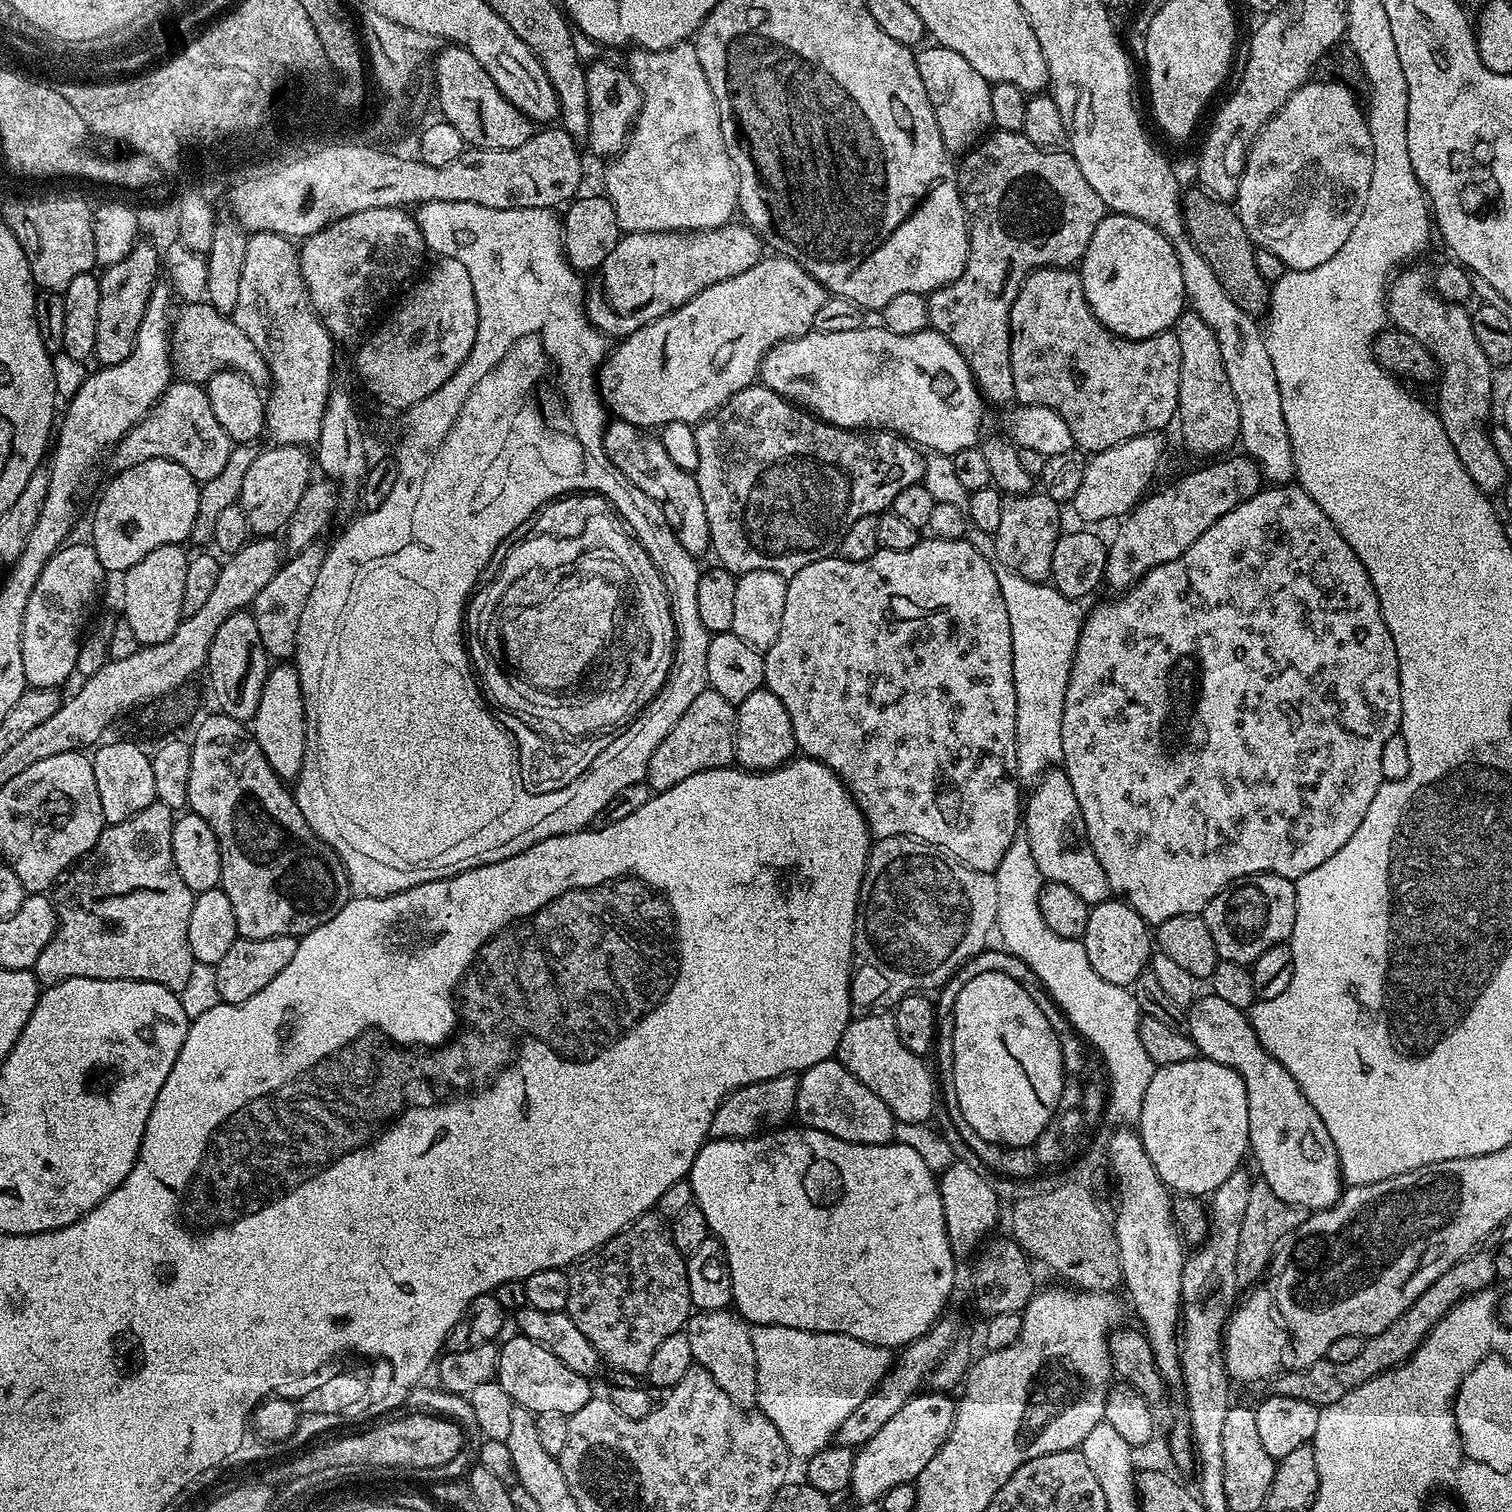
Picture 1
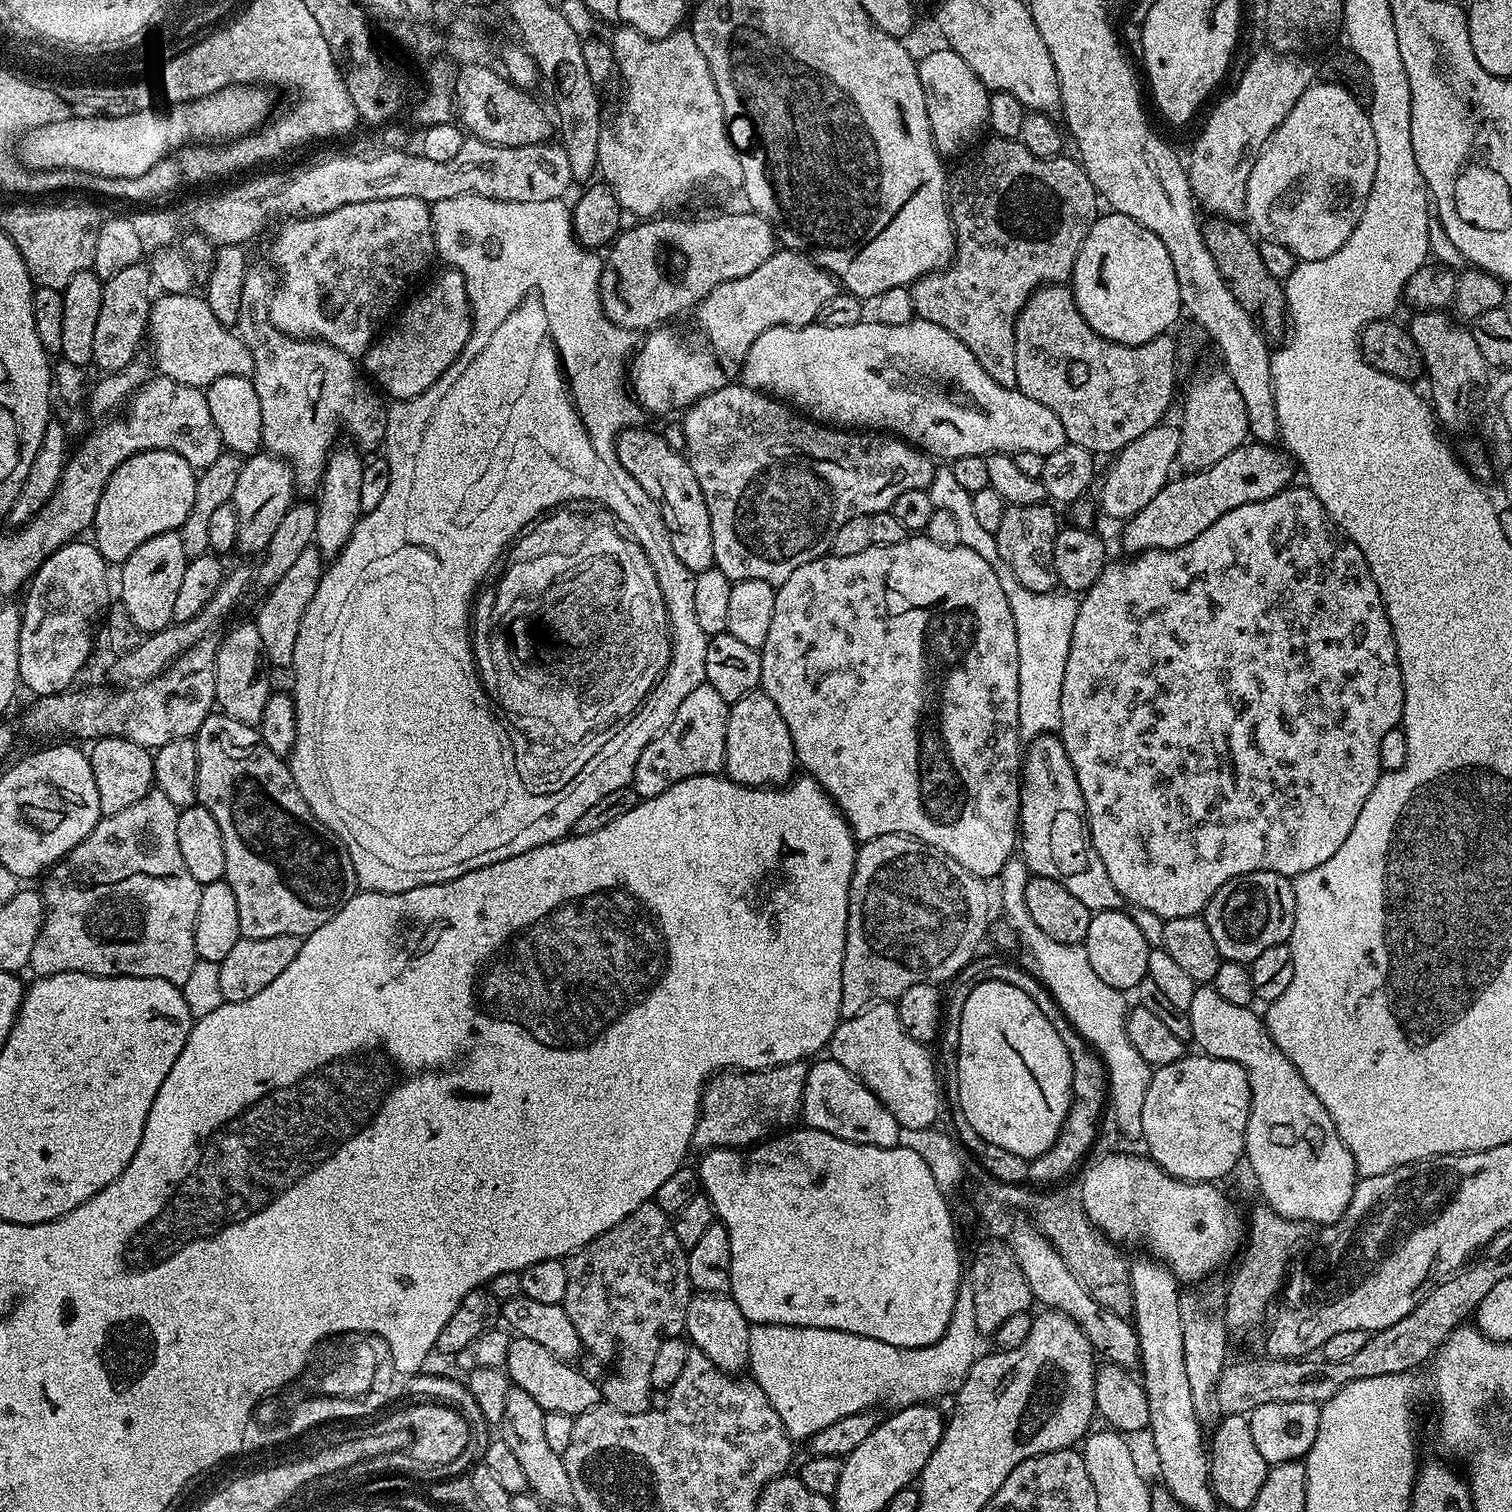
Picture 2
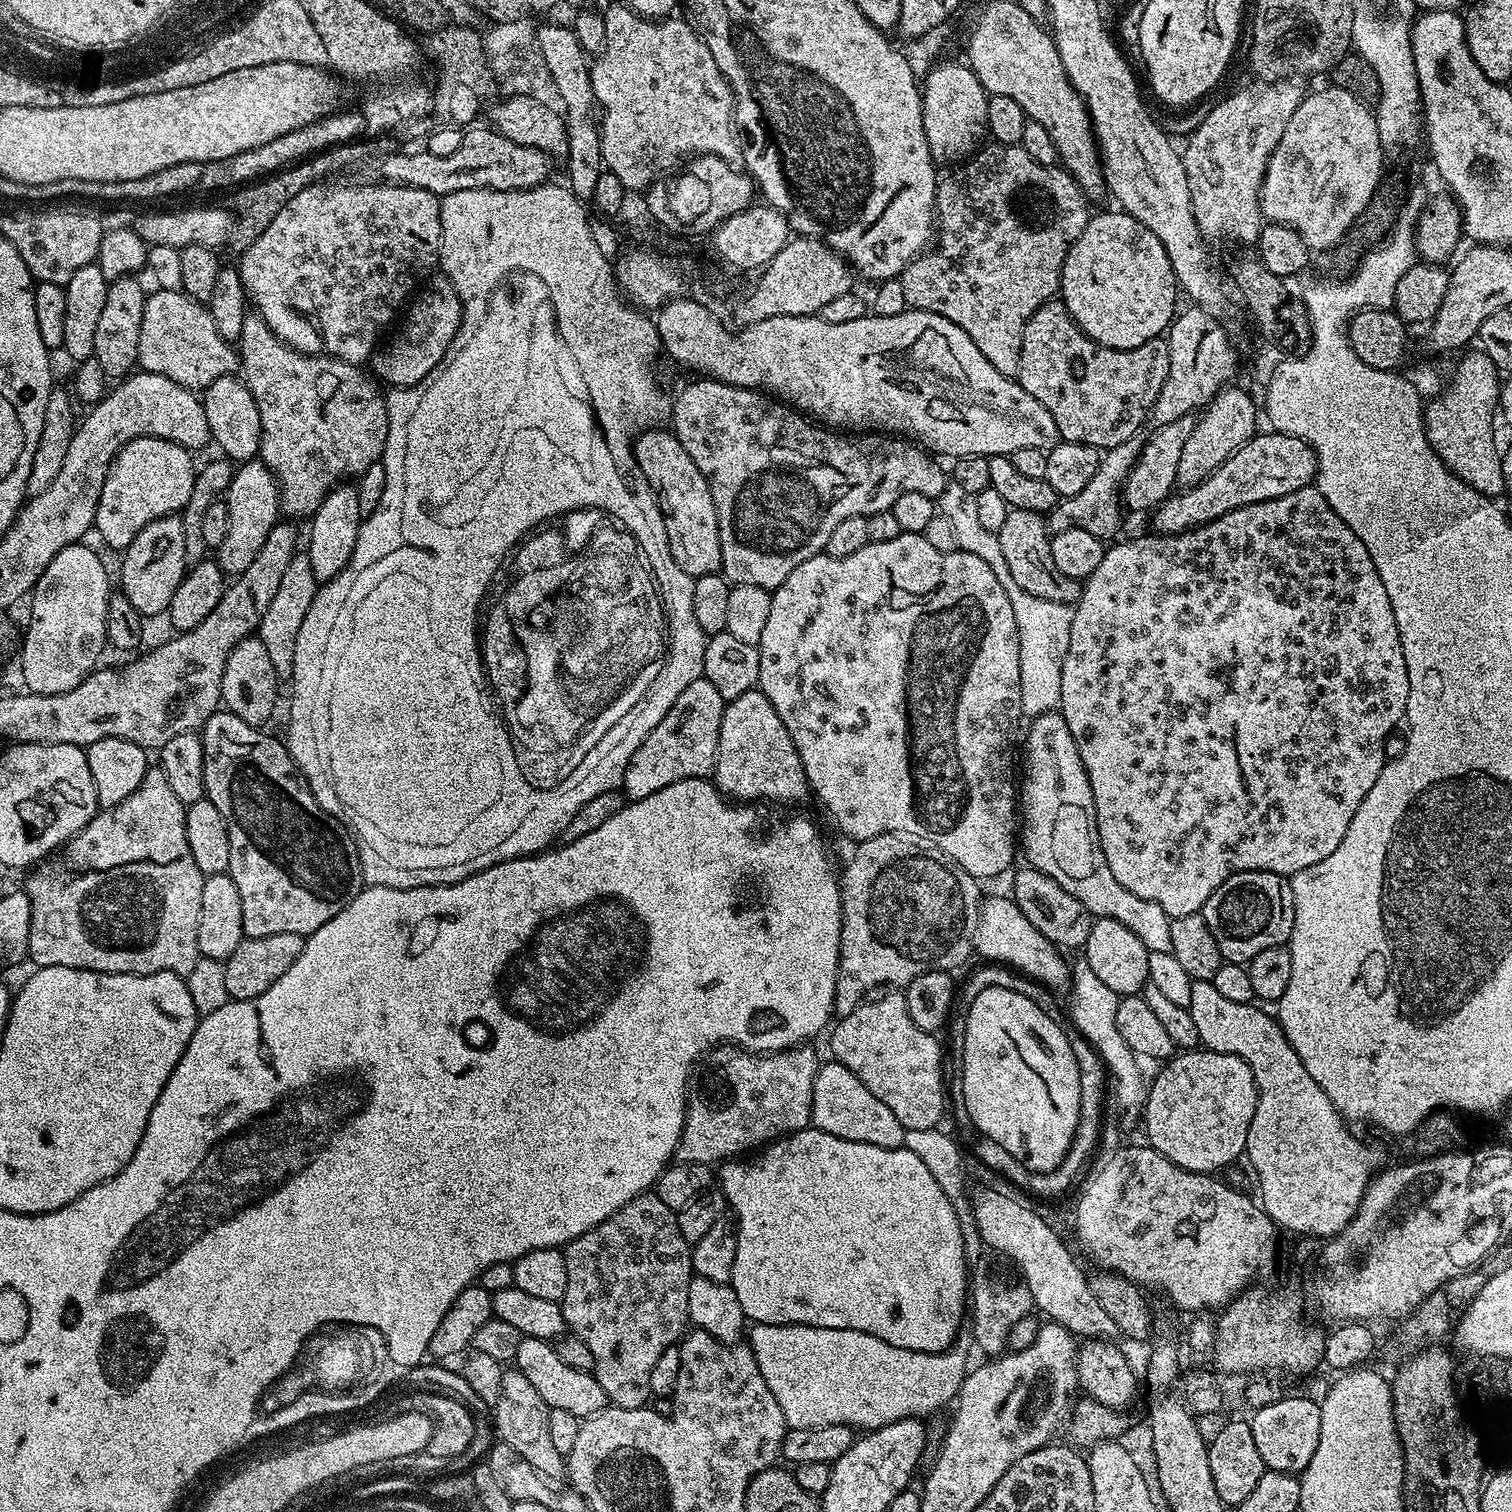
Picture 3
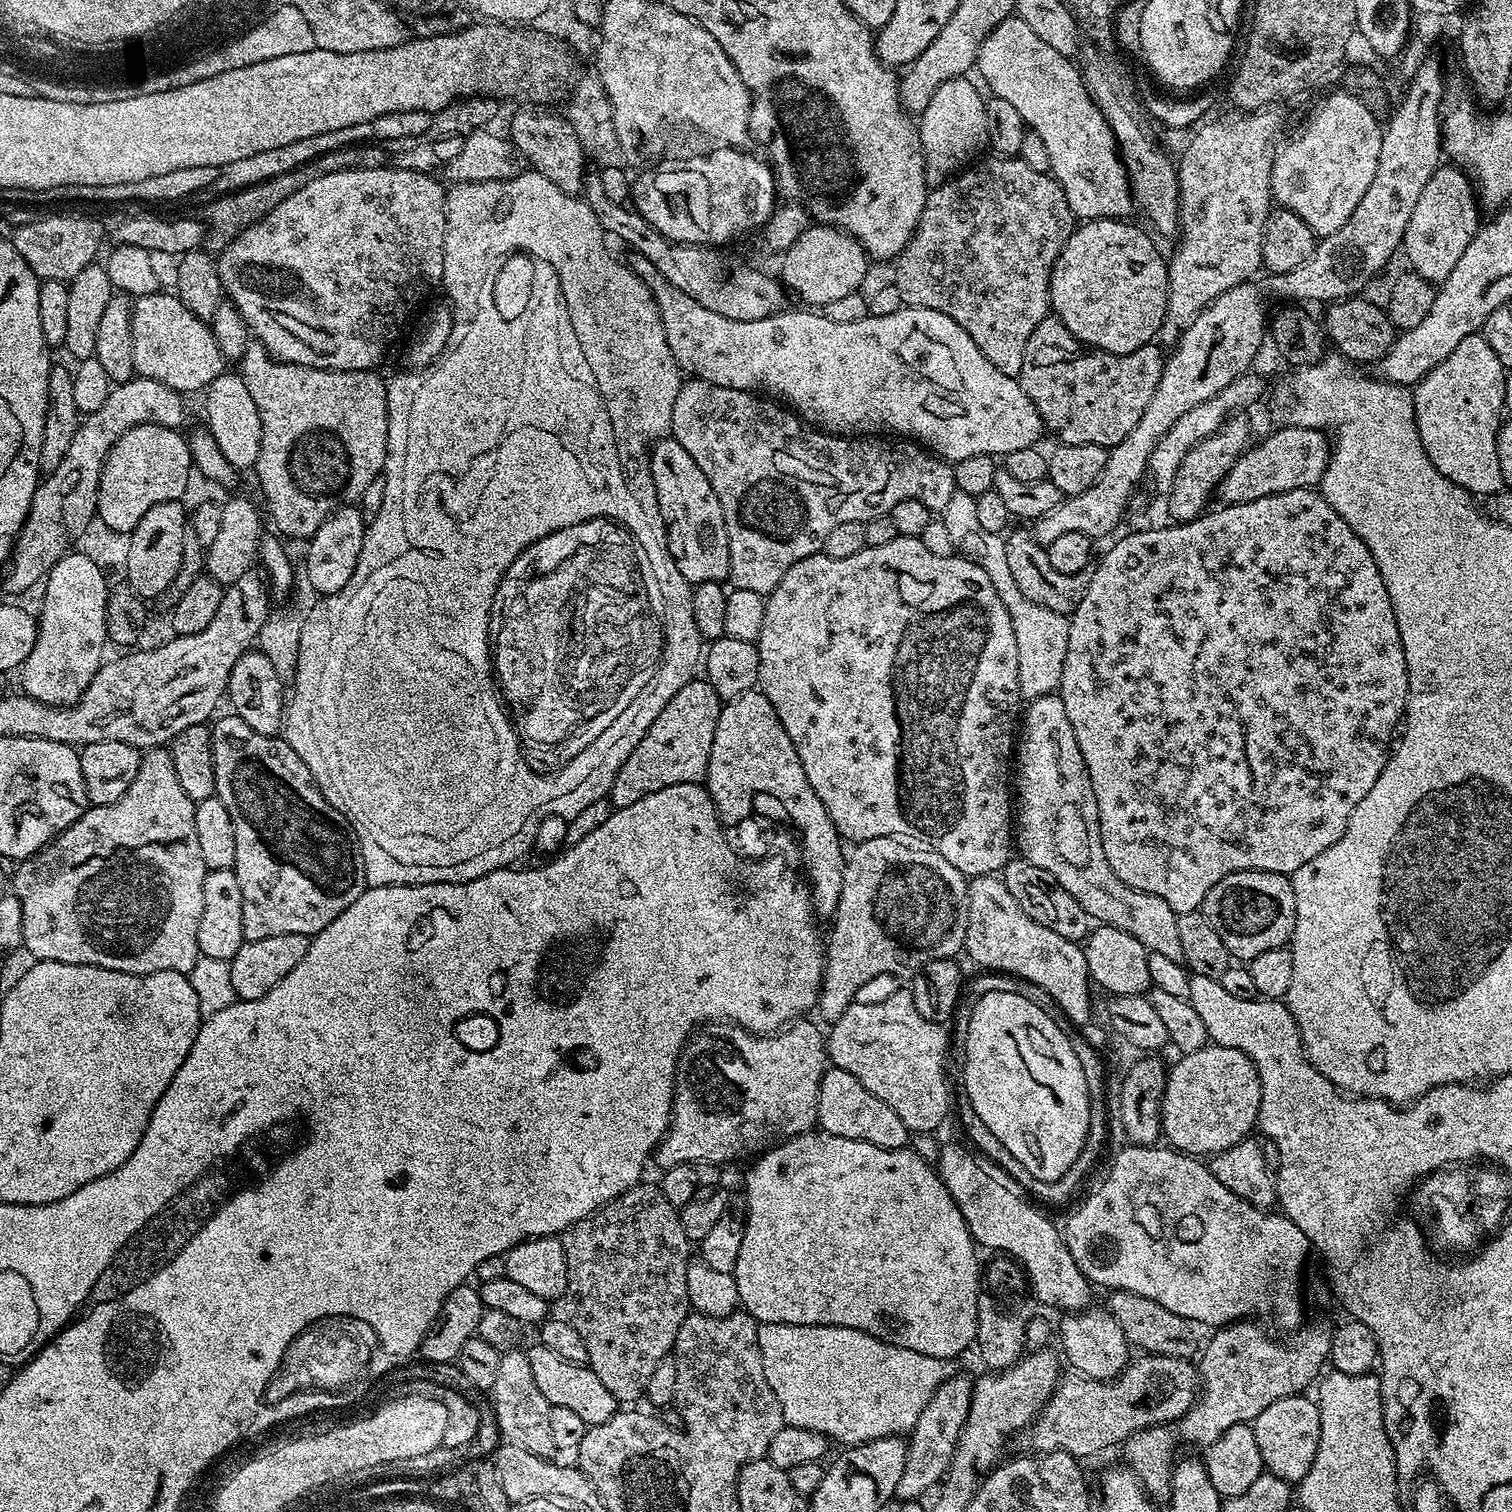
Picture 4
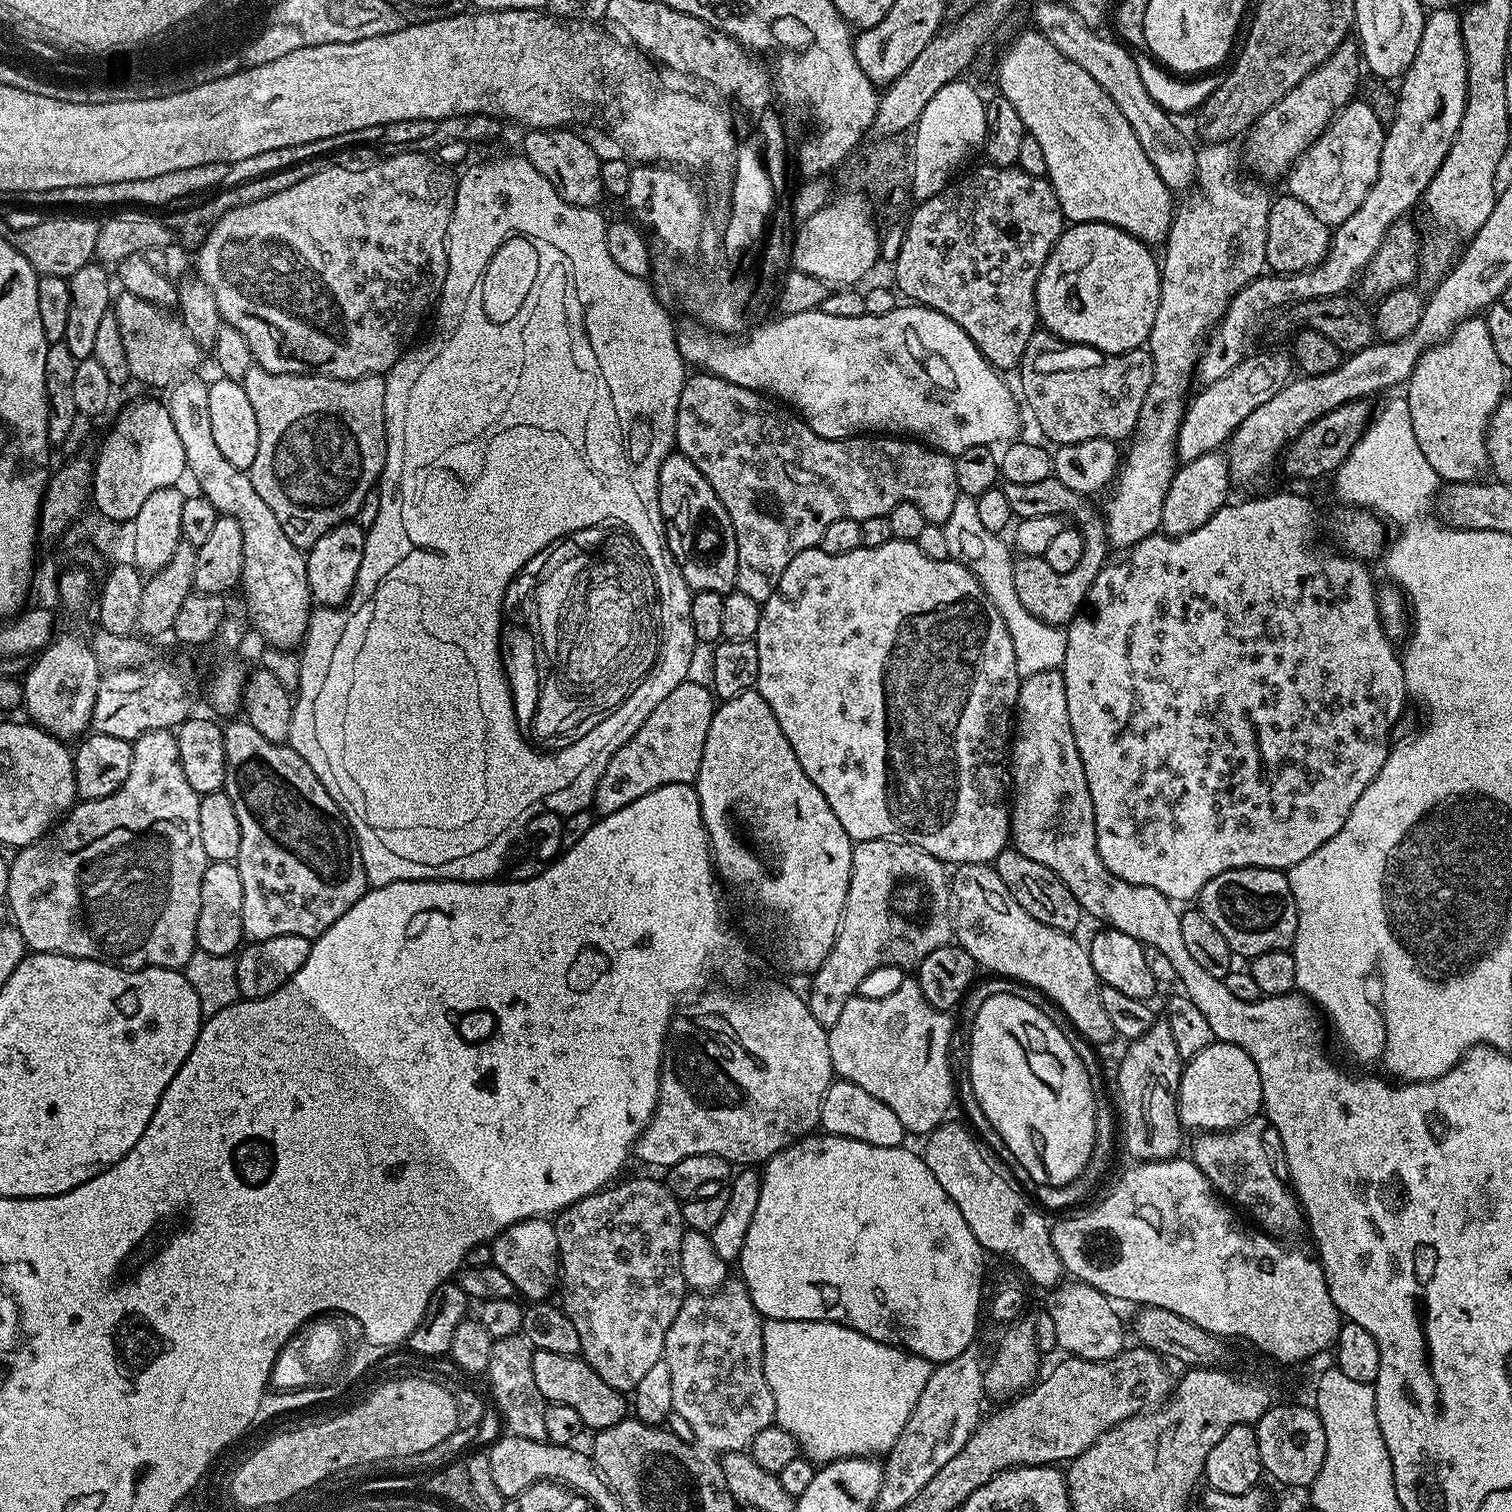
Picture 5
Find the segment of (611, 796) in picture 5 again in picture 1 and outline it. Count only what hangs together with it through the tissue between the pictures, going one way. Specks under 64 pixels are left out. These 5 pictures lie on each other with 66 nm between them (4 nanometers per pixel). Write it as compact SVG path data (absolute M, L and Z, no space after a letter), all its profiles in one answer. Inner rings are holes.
M709 688L674 722L674 730L662 738L662 746L654 750L648 763L646 783L653 793L670 790L670 786L678 786L678 782L690 778L690 774L698 774L702 770L729 767L736 759L736 713L737 705L731 704L722 694Z

